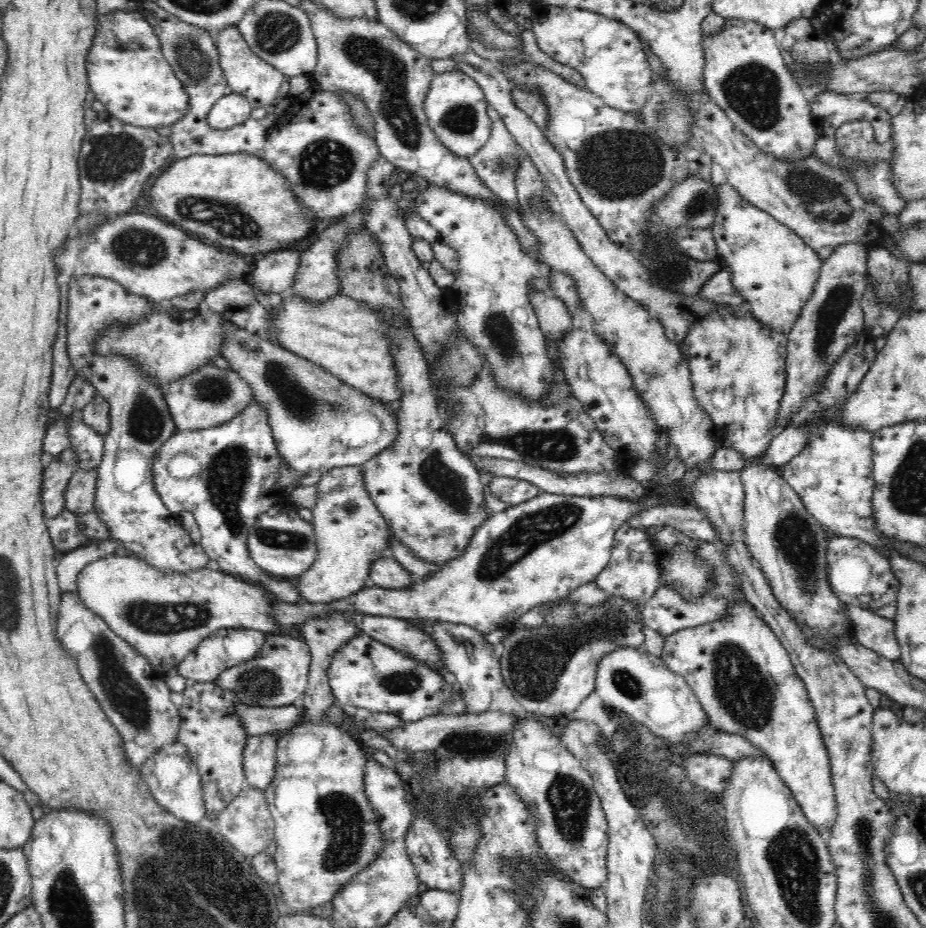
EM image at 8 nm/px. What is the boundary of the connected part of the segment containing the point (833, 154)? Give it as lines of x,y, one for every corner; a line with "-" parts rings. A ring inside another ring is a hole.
822,92
816,95
810,102
812,119
817,130
817,142
813,152
818,159
826,162
826,165
838,164
842,160
841,152
837,152
835,145
836,131
846,123
855,121
868,122
873,128
874,140
878,144
884,144
891,138
893,117
880,106
874,106
866,99
867,93
861,94
836,94
835,92

